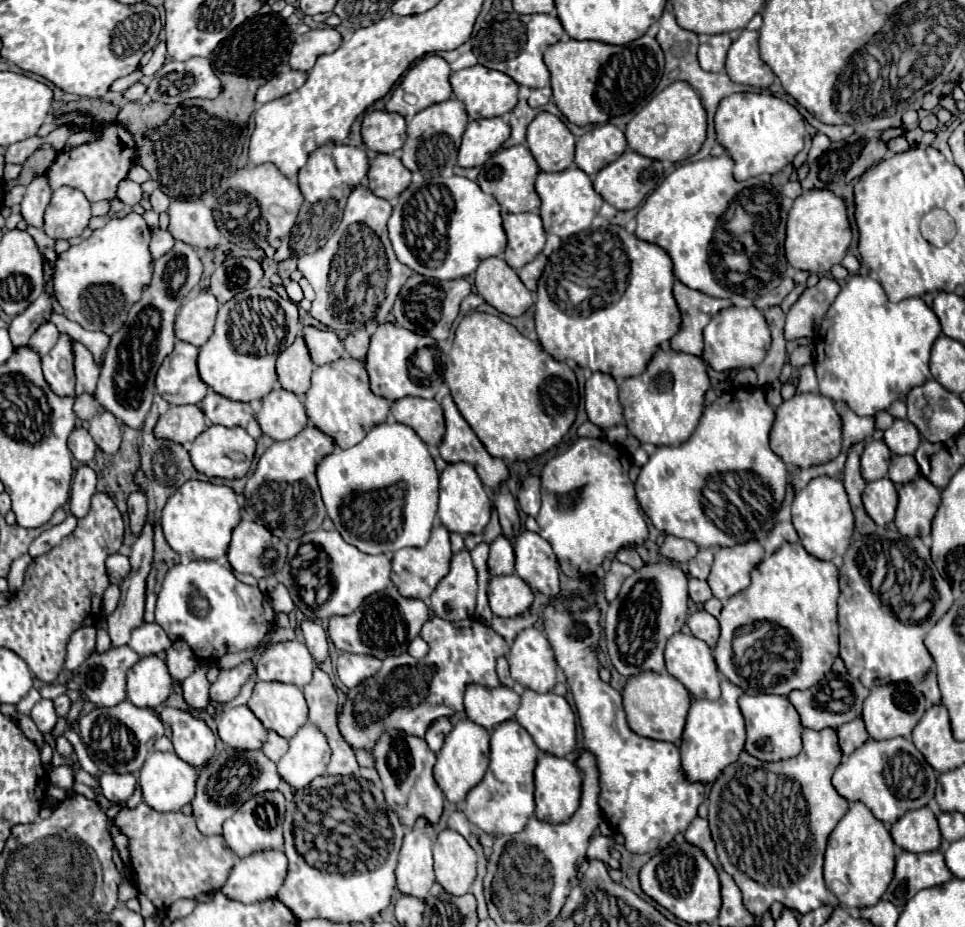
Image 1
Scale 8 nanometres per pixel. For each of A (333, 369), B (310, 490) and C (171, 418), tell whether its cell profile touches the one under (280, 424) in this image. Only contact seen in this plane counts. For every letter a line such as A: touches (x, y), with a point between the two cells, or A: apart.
A: touches (305, 410)
B: touches (289, 438)
C: apart

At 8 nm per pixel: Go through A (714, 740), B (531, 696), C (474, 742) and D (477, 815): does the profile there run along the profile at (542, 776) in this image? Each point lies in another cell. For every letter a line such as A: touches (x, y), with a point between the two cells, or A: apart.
A: apart
B: touches (553, 754)
C: apart
D: touches (534, 783)

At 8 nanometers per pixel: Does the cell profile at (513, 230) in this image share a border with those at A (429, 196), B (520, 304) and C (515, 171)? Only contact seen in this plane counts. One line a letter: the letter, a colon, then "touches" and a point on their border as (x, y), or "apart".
A: touches (505, 233)
B: touches (508, 264)
C: touches (520, 212)

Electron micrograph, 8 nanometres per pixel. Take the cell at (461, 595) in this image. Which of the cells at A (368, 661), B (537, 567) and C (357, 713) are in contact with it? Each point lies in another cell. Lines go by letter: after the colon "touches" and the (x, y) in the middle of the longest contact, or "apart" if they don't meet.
A: apart
B: apart
C: touches (452, 620)

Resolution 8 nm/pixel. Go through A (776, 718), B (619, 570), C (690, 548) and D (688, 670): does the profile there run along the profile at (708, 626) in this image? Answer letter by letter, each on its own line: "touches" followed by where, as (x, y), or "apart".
A: apart
B: apart
C: apart
D: touches (700, 639)

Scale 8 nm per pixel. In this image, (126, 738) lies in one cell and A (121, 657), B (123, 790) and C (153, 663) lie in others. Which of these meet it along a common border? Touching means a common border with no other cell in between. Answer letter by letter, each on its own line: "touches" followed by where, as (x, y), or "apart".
A: touches (111, 706)
B: touches (119, 772)
C: touches (140, 706)

